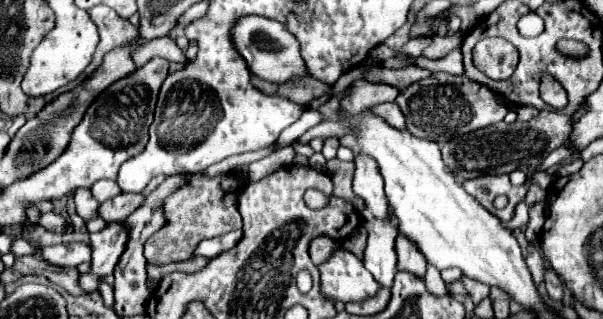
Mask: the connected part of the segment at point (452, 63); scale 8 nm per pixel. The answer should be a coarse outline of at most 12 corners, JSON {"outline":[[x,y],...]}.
{"outline":[[456,46],[440,60],[426,56],[414,58],[410,64],[430,72],[444,70],[464,74],[462,48]]}

